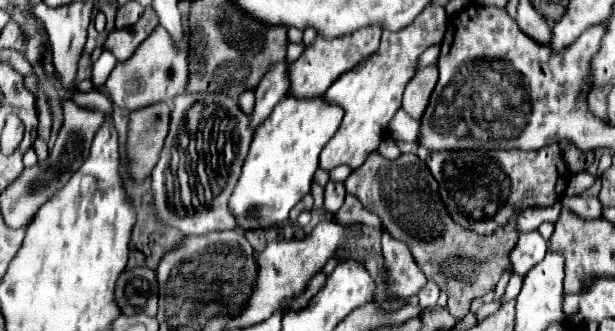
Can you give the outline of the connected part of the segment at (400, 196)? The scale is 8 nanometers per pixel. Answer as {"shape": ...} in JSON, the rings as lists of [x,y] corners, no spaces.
{"shape":[[[374,151],[344,185],[346,193],[356,195],[370,213],[380,217],[384,231],[408,243],[408,249],[422,273],[448,293],[448,309],[452,315],[468,315],[472,299],[494,291],[500,275],[504,271],[512,271],[510,251],[518,243],[516,225],[520,213],[512,215],[508,225],[490,235],[476,235],[472,229],[458,225],[440,199],[436,179],[418,155],[406,153],[396,161],[390,161]]]}

